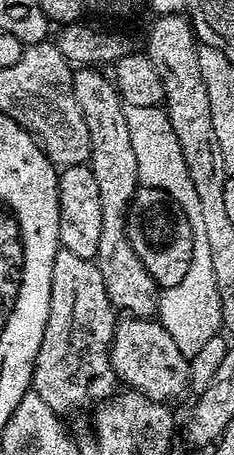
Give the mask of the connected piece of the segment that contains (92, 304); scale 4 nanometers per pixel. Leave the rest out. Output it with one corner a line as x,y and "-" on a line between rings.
60,247
53,262
49,318
45,322
45,334
41,338
35,369
31,375
31,388
41,398
41,402
45,402
45,406
52,408
60,418
67,418
82,408
102,405
104,400
115,395
117,377
111,365
111,340
115,336
116,323
117,312
107,293
105,278
101,278
98,263

